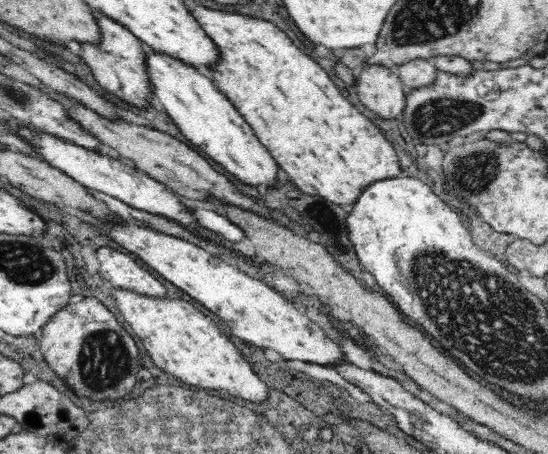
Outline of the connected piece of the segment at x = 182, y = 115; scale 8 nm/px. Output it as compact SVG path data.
M145 47L146 76L156 99L182 135L220 163L240 181L266 188L282 184L277 179L279 165L255 136L251 125L240 115L232 102L219 90L208 75L195 67L152 48Z

